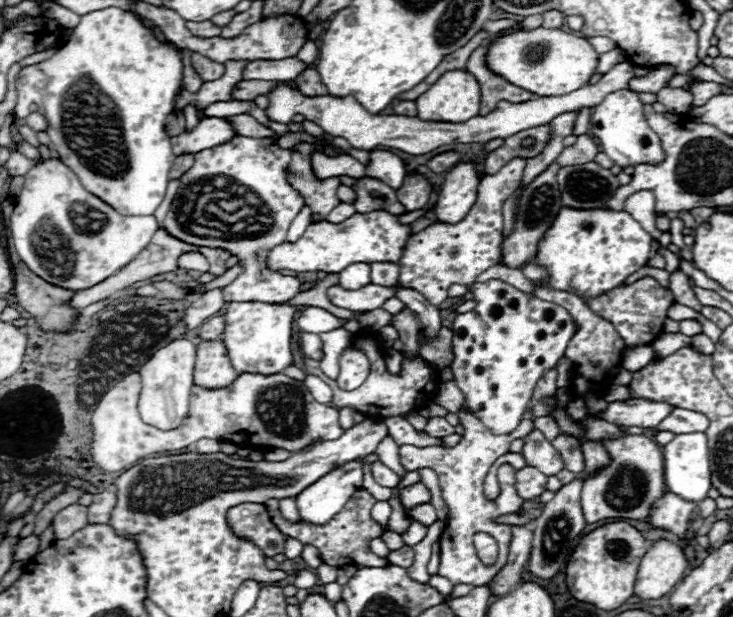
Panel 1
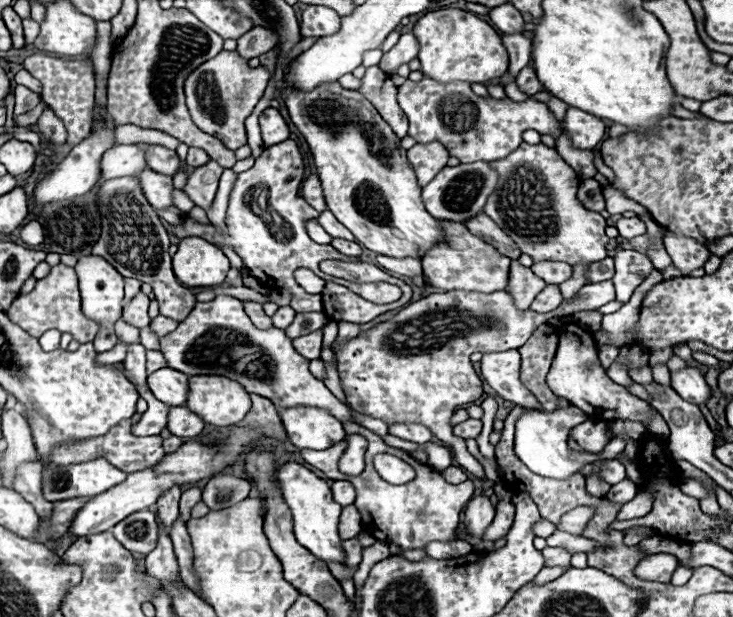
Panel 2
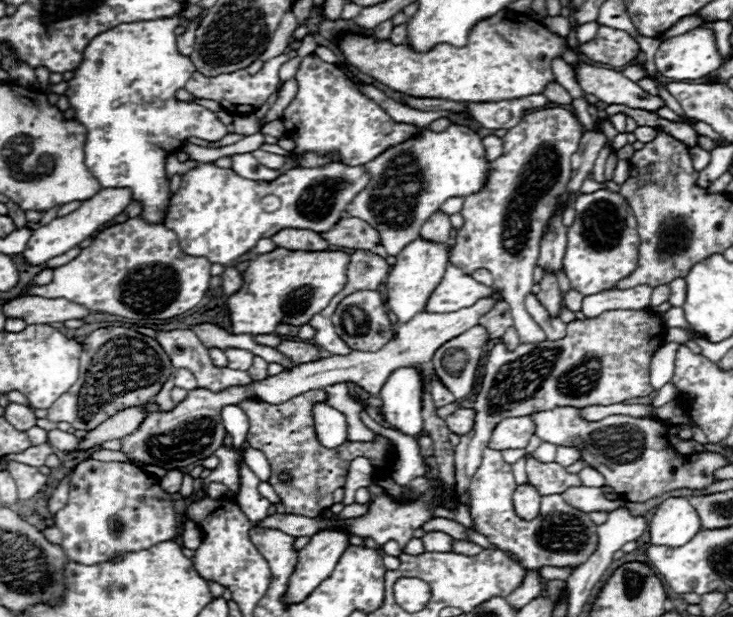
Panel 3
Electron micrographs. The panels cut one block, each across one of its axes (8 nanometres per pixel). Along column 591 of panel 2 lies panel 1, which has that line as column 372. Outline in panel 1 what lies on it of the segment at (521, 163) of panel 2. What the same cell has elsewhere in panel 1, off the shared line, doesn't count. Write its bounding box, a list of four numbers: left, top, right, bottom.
[268,210,412,272]

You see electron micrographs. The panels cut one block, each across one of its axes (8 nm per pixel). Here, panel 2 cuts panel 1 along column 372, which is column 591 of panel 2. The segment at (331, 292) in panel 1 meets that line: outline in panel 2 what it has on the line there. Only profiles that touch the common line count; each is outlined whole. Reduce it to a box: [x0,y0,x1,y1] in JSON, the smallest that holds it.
[338,280,616,479]

